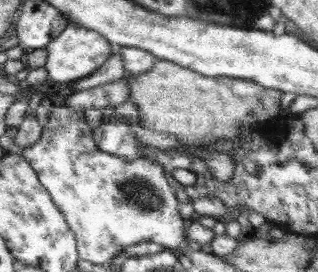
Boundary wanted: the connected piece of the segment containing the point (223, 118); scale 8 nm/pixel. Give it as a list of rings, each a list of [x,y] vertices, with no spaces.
[[[159,60],[149,71],[139,75],[125,76],[129,82],[129,102],[139,108],[139,126],[151,131],[161,131],[174,135],[176,141],[185,145],[208,146],[221,141],[229,141],[251,132],[257,132],[263,125],[274,119],[280,110],[282,93],[265,88],[253,81],[229,77],[206,77],[191,69],[183,68],[171,61]]]

